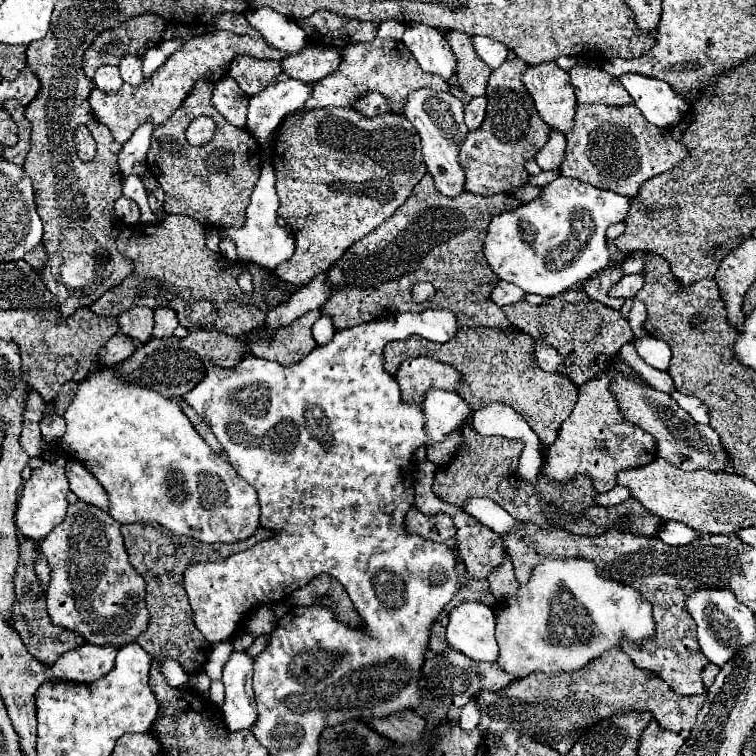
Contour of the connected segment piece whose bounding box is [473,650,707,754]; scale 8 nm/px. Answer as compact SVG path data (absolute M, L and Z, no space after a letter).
M613 650L573 674L547 676L543 672L535 672L527 678L509 682L501 692L483 692L473 700L481 710L481 722L477 728L483 736L503 736L503 732L513 728L519 734L527 734L533 740L567 754L589 726L625 712L651 712L653 720L657 720L661 728L671 732L689 732L705 696L707 692L681 696L655 676L655 672L637 668L625 652Z

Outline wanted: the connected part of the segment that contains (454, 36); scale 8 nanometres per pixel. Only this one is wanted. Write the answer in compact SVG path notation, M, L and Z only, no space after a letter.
M449 32L447 36L449 46L453 48L457 56L457 78L459 86L463 88L467 98L473 96L485 96L485 86L491 76L491 68L475 54L471 46L471 38L465 32Z

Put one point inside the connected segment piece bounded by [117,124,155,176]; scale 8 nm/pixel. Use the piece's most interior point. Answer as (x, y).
(131, 160)

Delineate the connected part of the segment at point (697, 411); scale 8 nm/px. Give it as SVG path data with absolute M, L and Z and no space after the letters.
M675 392L673 398L675 398L675 402L677 402L681 408L685 408L685 410L691 414L691 418L693 418L695 422L709 422L707 408L705 408L697 398L685 396L685 394L679 394L679 392Z

